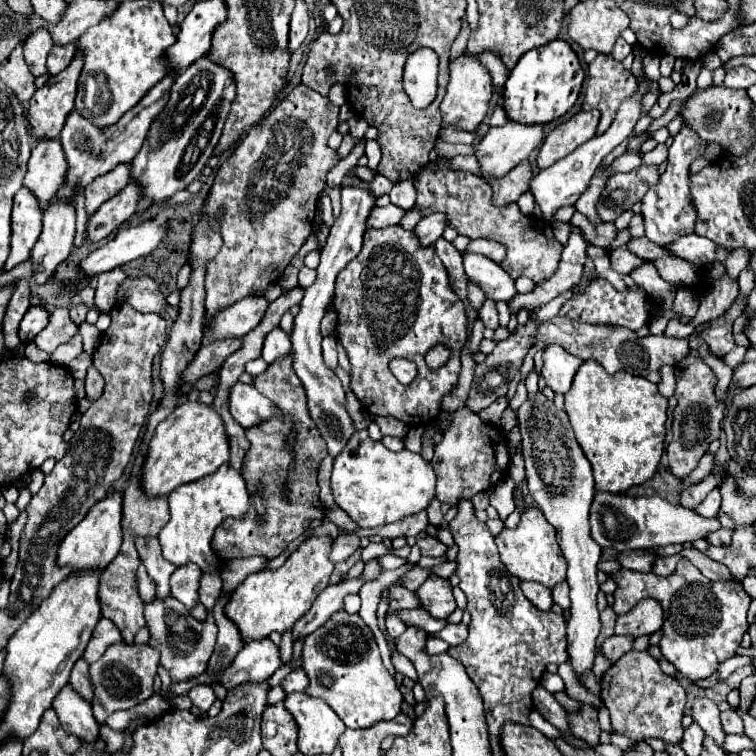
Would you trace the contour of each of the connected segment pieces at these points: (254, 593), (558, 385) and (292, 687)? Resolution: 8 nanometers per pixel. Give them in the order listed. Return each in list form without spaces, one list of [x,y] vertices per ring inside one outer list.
[[[312,536],[304,540],[298,550],[276,570],[262,570],[248,574],[244,582],[232,592],[224,614],[240,628],[240,636],[246,640],[264,640],[272,632],[284,634],[292,624],[312,606],[316,596],[328,586],[334,564],[328,560],[332,550],[332,538]]]
[[[548,346],[544,350],[542,376],[554,392],[564,394],[570,390],[572,378],[576,374],[576,370],[580,368],[580,364],[582,364],[582,360],[568,354],[568,350],[564,350],[560,346]]]
[[[302,668],[290,672],[290,674],[282,680],[282,690],[284,690],[286,694],[290,694],[290,692],[304,692],[306,686],[308,686],[308,676],[304,674]]]

